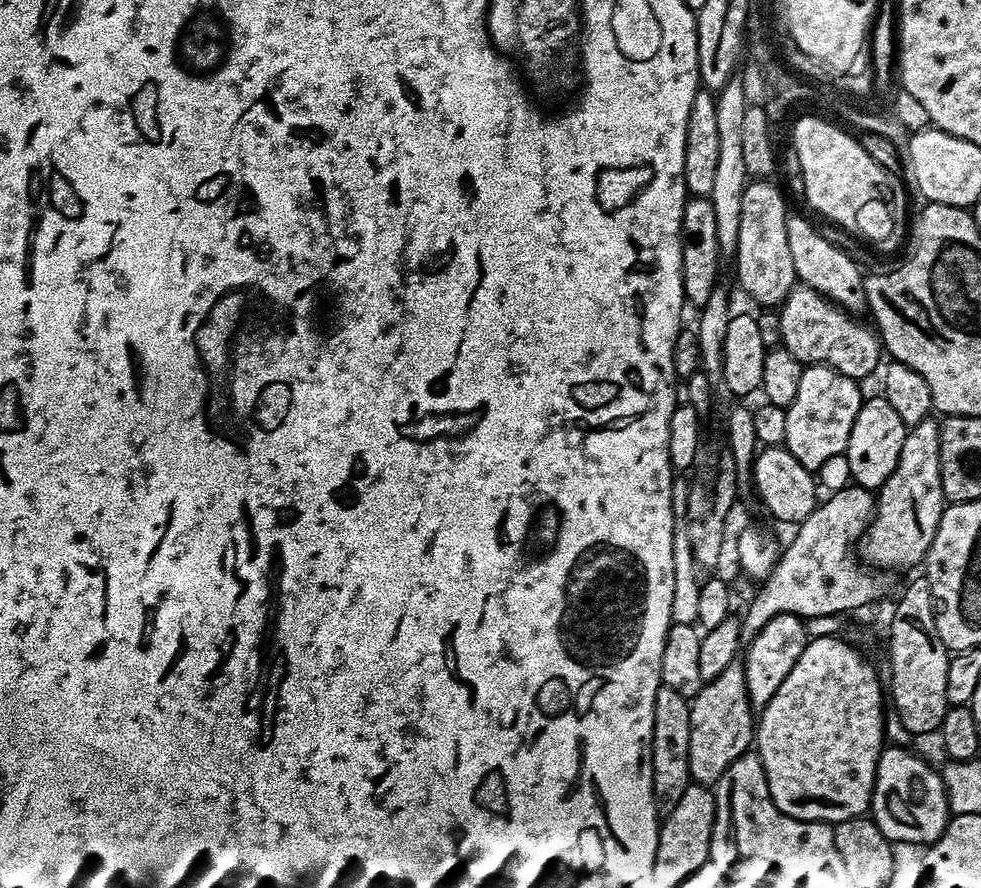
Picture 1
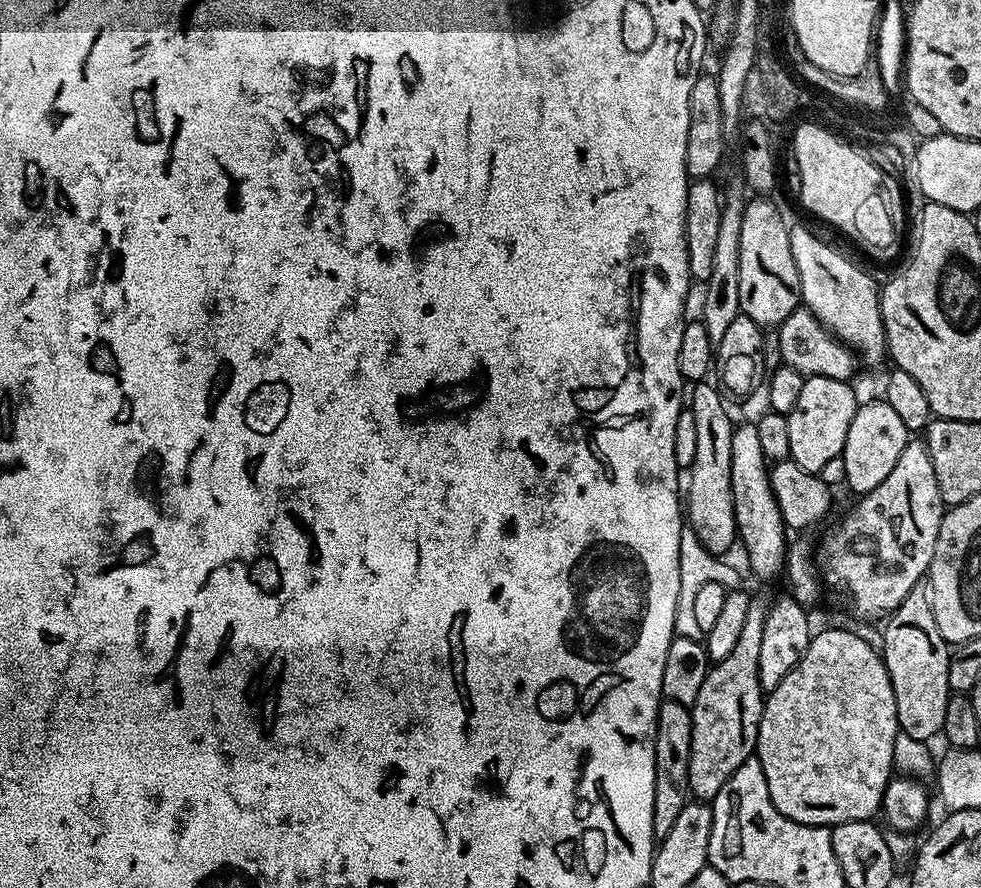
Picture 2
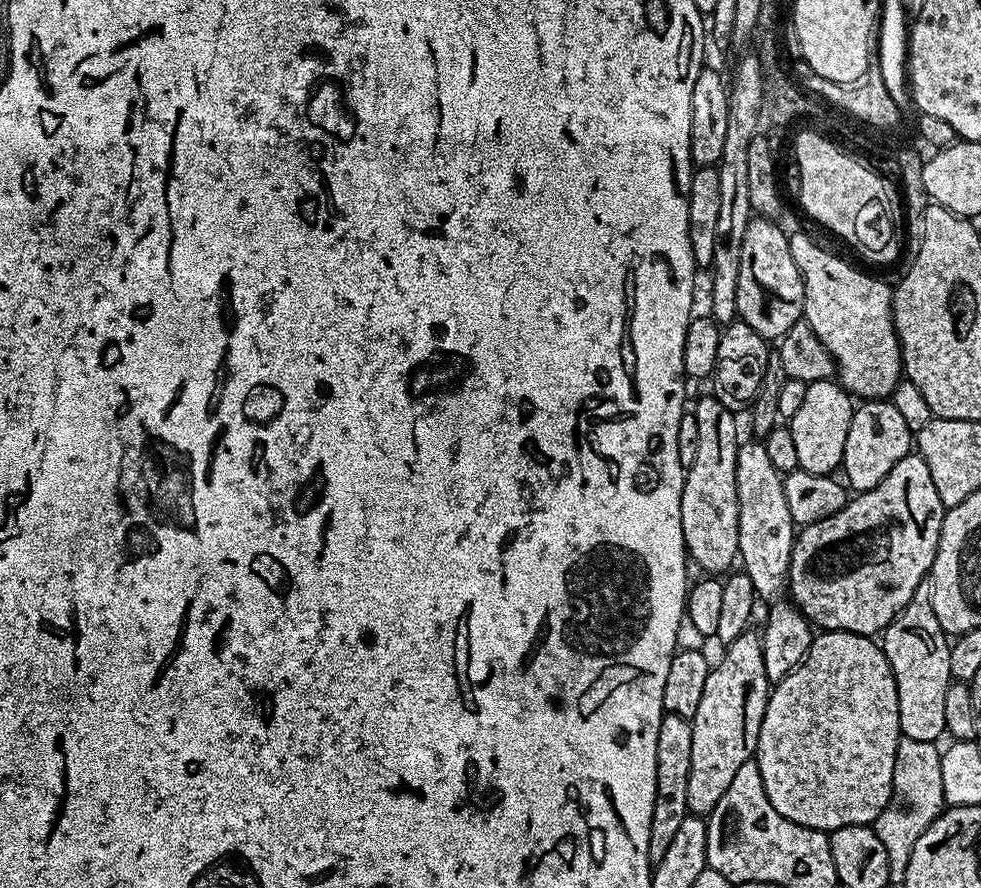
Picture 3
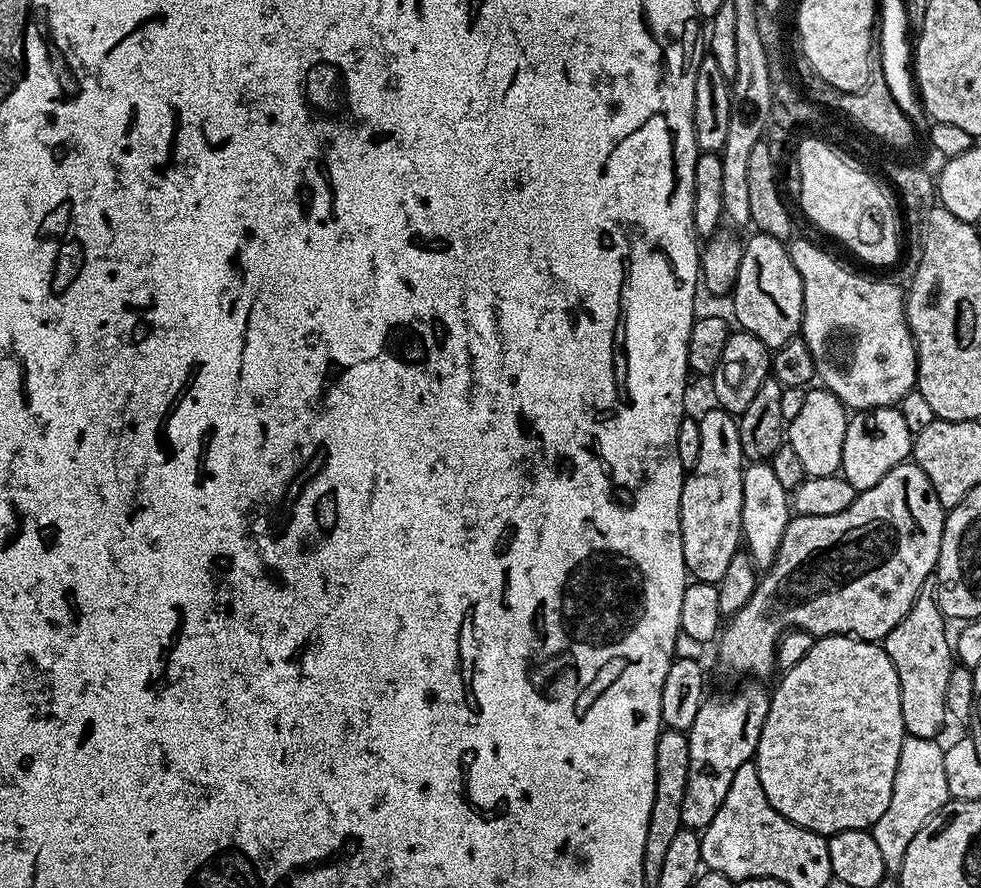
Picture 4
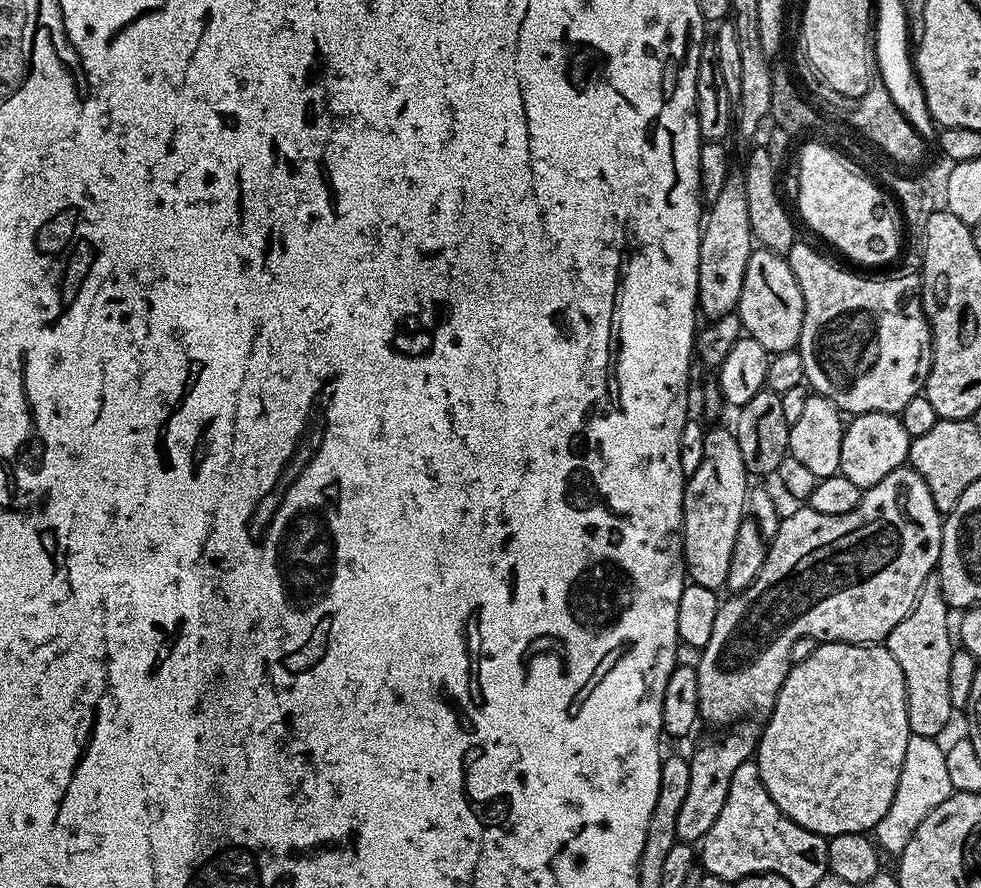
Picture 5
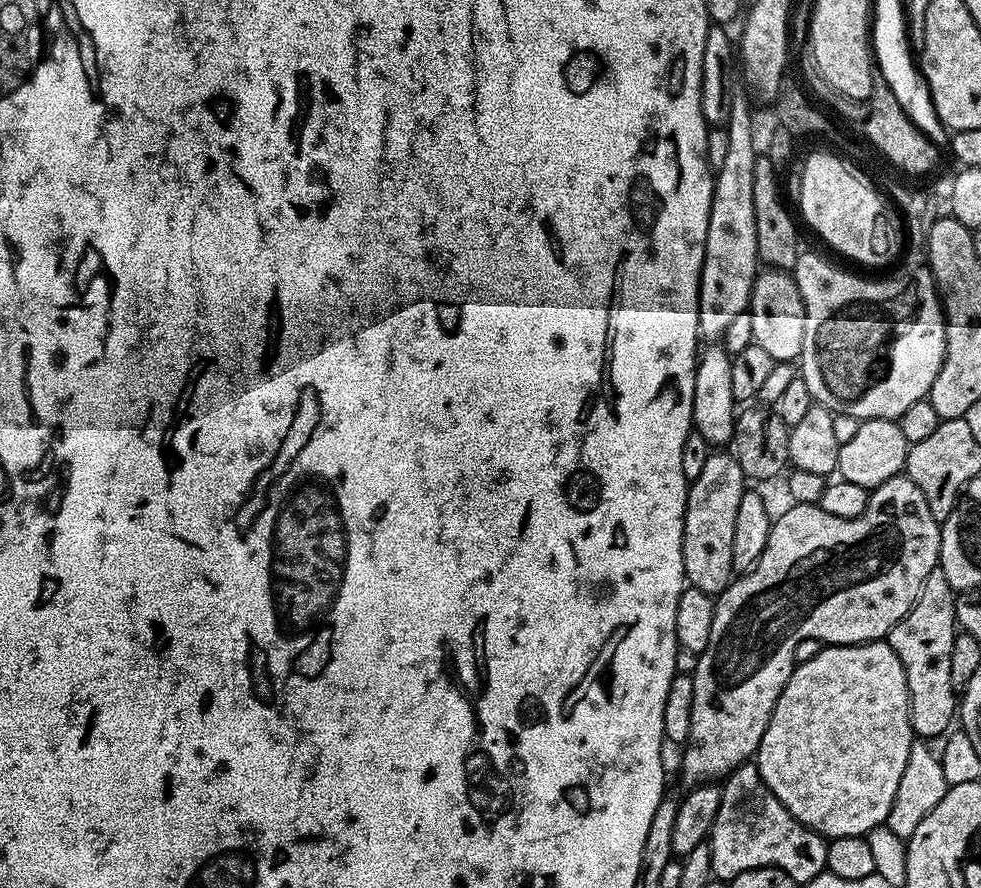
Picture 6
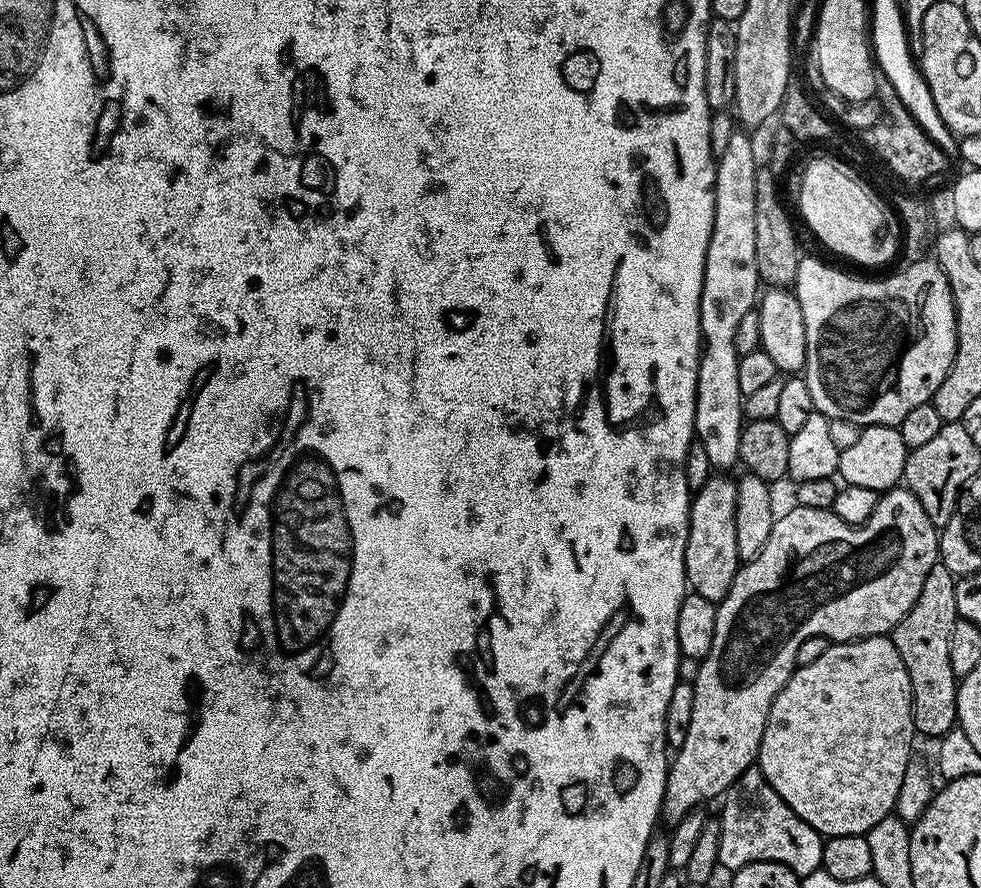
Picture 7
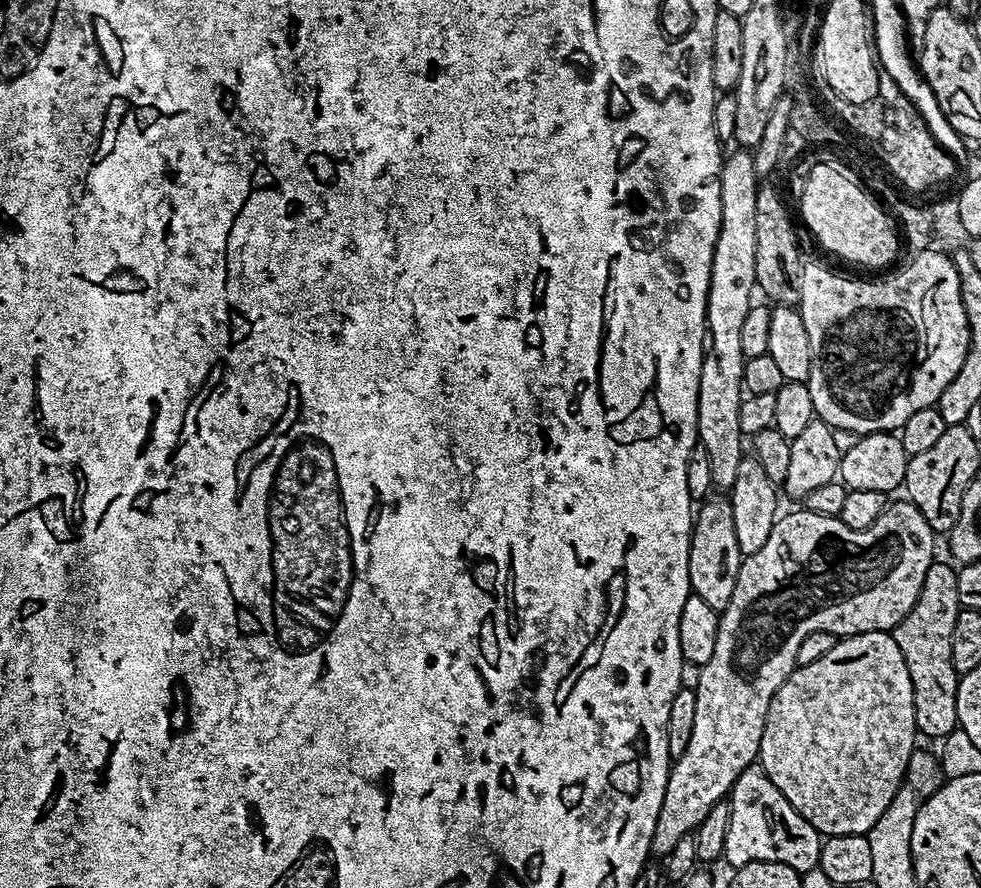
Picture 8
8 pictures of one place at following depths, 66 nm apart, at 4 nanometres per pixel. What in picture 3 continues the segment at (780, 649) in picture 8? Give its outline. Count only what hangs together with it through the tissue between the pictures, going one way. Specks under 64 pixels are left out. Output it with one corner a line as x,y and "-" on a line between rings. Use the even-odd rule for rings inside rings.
910,454
906,458
902,458
902,462
898,462
898,466
894,466
894,470
890,470
890,474
886,474
886,478
882,478
882,482
878,482
878,486
853,495
849,499
848,505
842,510
838,510
838,514
834,514
830,518
822,518
822,522
803,525
795,533
793,552
788,570
787,591
790,593
791,603
799,608
800,613
820,630
827,630
829,632
853,632
859,636
871,637
883,633
888,623
908,605
910,598
914,598
916,591
921,588
925,583
926,577
931,573
932,563
938,550
945,511
942,498
938,498
938,490
934,490
934,478
930,478
930,469
926,466
926,462
919,454

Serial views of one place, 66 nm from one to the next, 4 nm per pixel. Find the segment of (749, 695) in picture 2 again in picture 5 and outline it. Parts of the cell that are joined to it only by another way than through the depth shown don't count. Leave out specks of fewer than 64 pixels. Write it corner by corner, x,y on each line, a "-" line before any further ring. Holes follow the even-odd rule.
737,722
713,740
708,740
696,753
690,756
690,787
686,799
682,801
682,810
678,814
676,827
677,841
695,845
703,841
705,834
714,826
718,813
726,803
726,794
730,794
730,778
742,762
753,759
758,747
758,728
752,722

